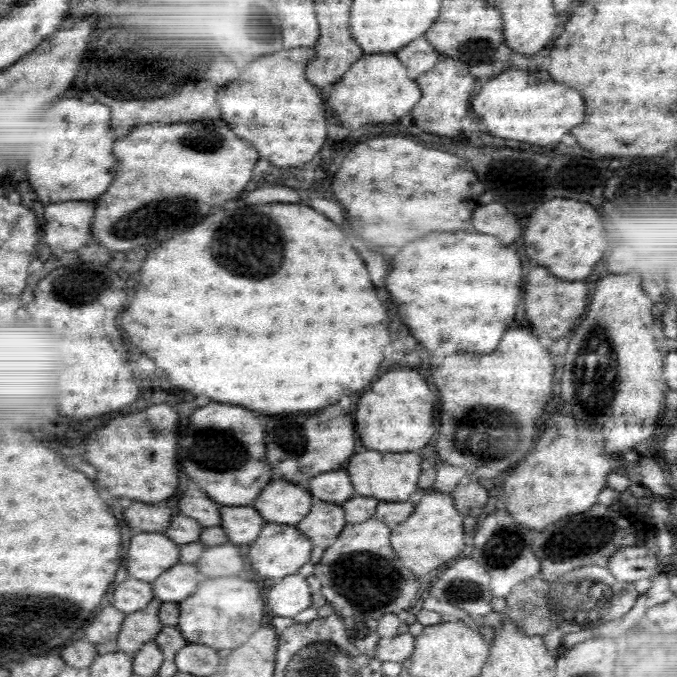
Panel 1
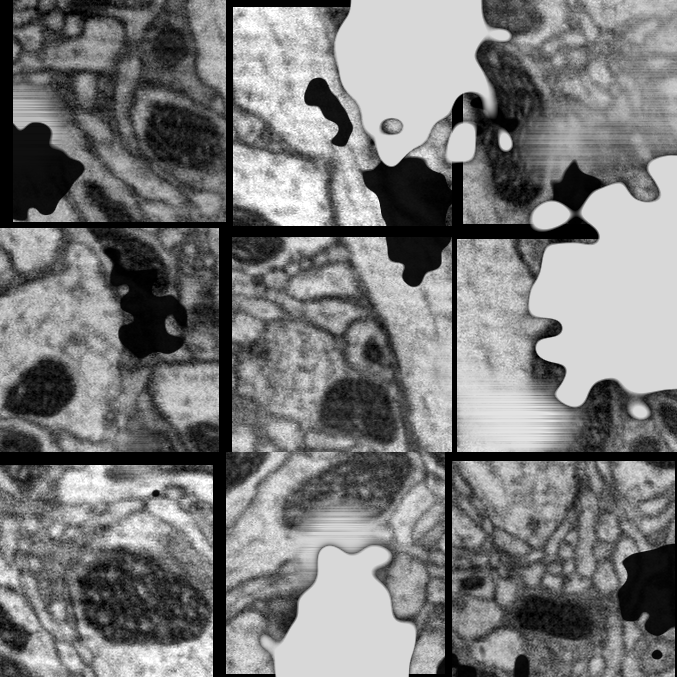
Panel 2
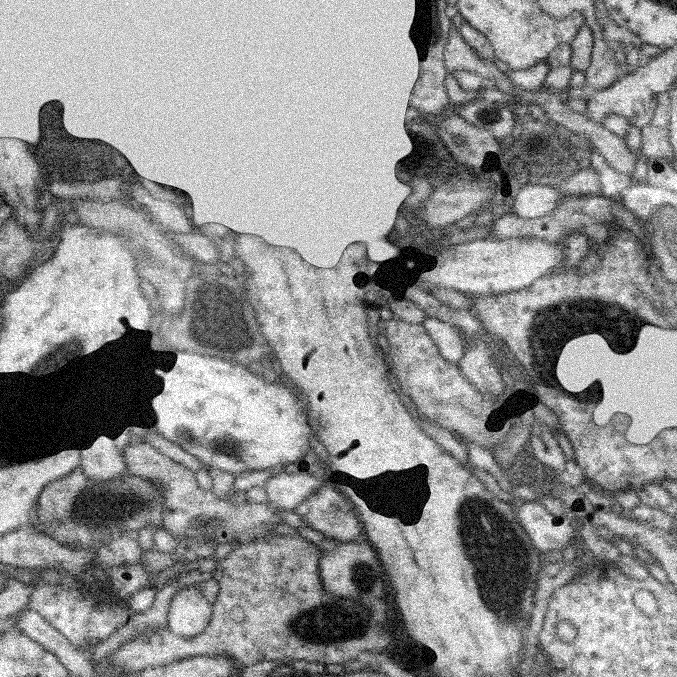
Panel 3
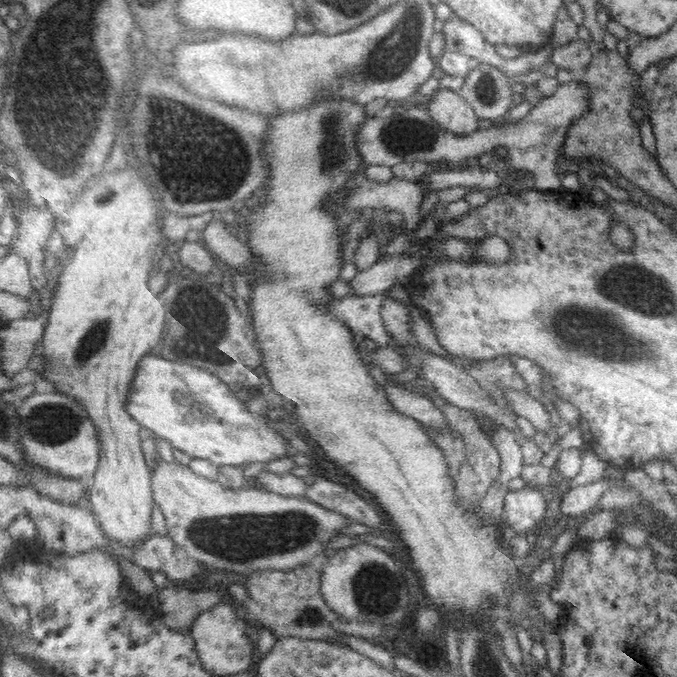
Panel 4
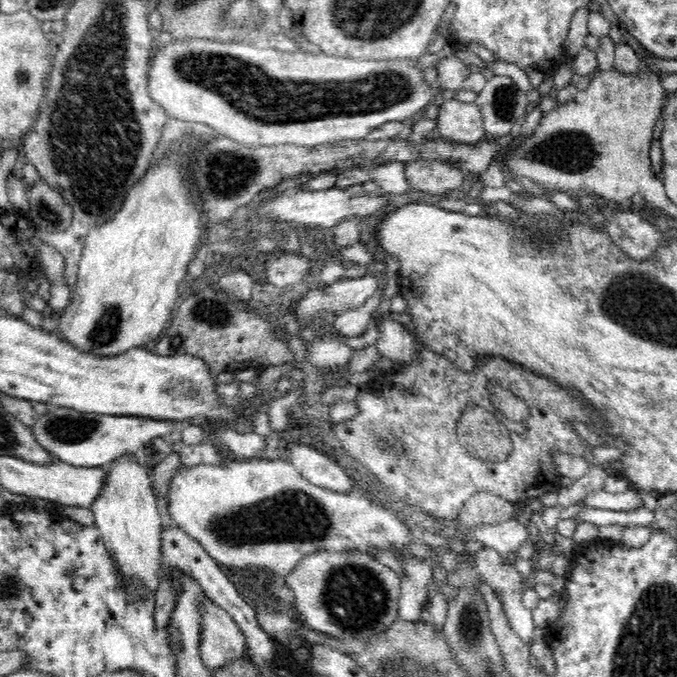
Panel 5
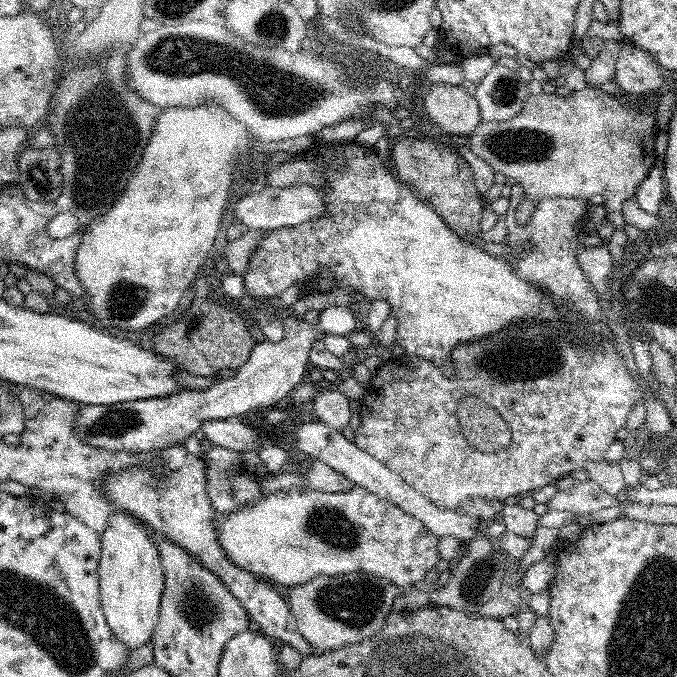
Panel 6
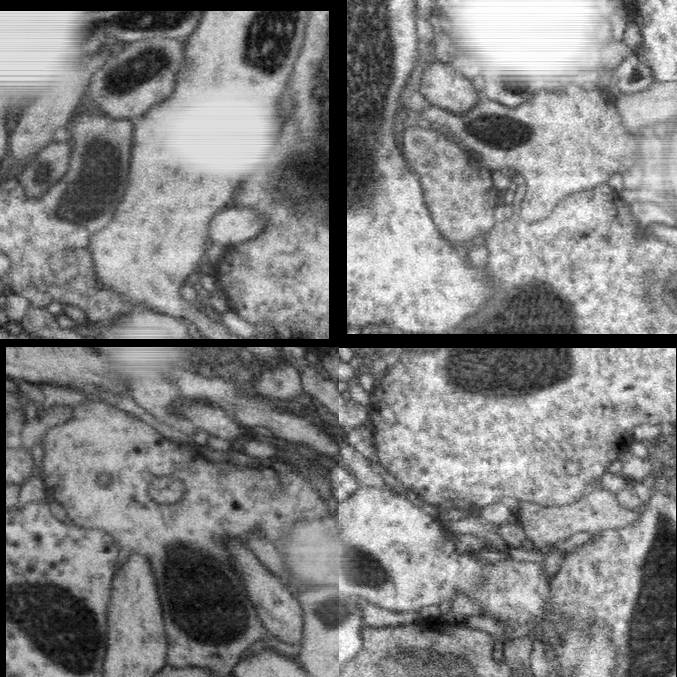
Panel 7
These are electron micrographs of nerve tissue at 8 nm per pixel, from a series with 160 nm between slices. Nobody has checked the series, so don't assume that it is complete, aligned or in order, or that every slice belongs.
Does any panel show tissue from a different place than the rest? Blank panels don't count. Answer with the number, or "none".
1

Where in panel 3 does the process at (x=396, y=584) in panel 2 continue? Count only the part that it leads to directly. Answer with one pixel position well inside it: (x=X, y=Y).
(x=191, y=611)

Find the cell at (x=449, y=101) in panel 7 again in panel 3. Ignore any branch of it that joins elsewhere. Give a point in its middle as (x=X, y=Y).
(x=476, y=148)

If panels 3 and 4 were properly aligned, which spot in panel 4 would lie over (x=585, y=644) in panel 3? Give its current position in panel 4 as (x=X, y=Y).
(x=602, y=651)

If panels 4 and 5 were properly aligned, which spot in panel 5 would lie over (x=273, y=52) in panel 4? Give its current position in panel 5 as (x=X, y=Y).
(x=267, y=75)

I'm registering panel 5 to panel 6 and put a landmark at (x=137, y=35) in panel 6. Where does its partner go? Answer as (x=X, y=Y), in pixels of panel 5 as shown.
(x=130, y=41)

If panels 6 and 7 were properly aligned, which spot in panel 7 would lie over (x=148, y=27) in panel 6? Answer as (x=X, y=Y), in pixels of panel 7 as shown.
(x=138, y=37)

